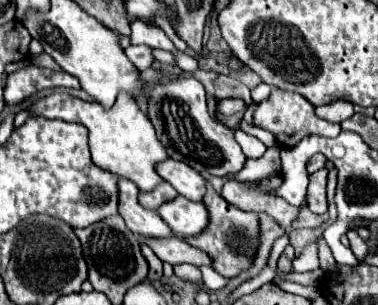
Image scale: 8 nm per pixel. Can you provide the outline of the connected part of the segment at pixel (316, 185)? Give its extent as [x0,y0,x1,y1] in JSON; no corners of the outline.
[308,169,328,213]

